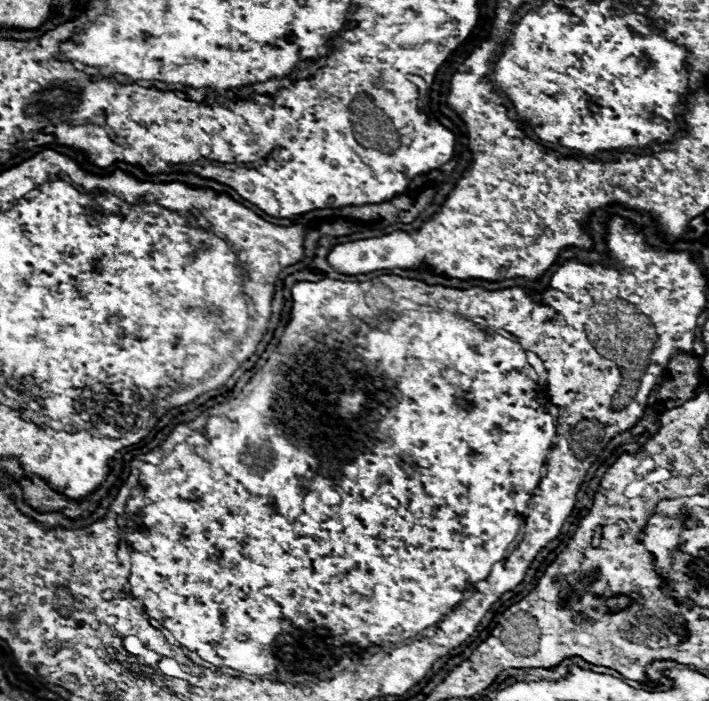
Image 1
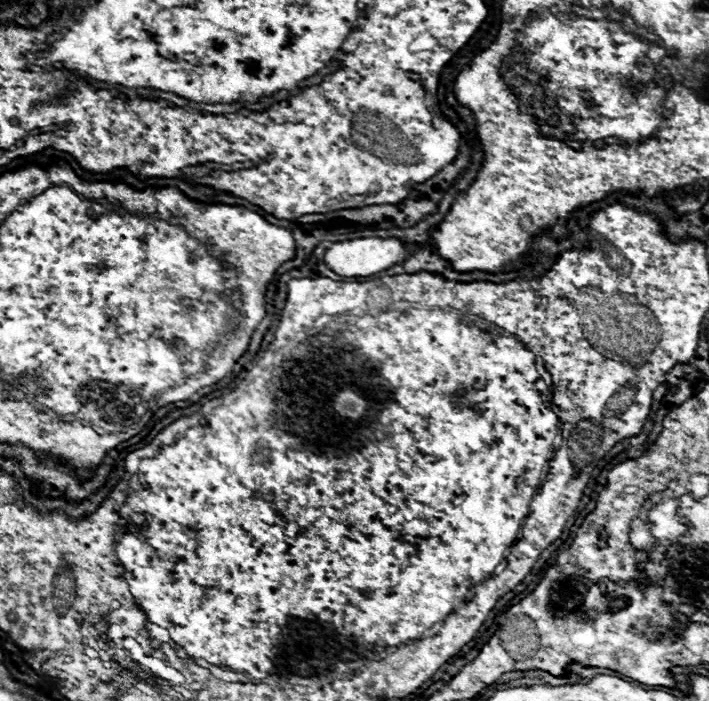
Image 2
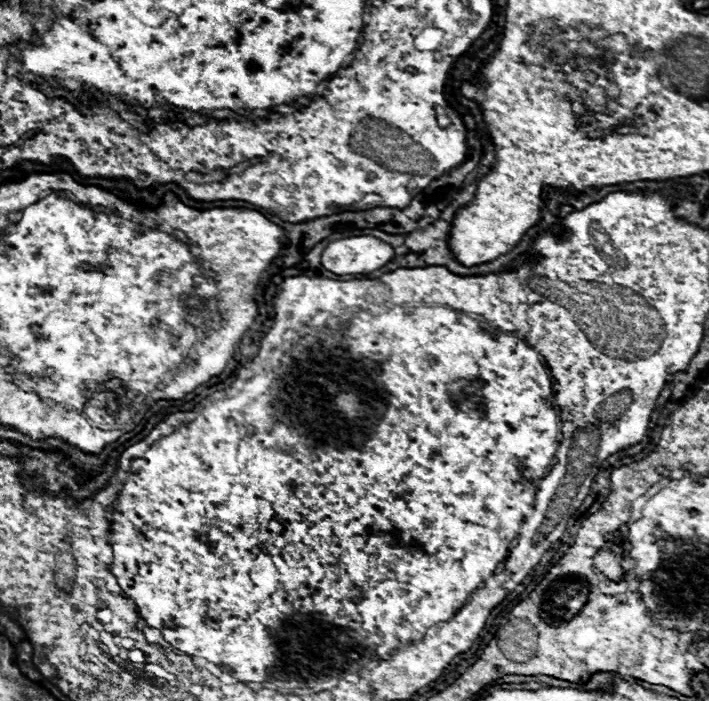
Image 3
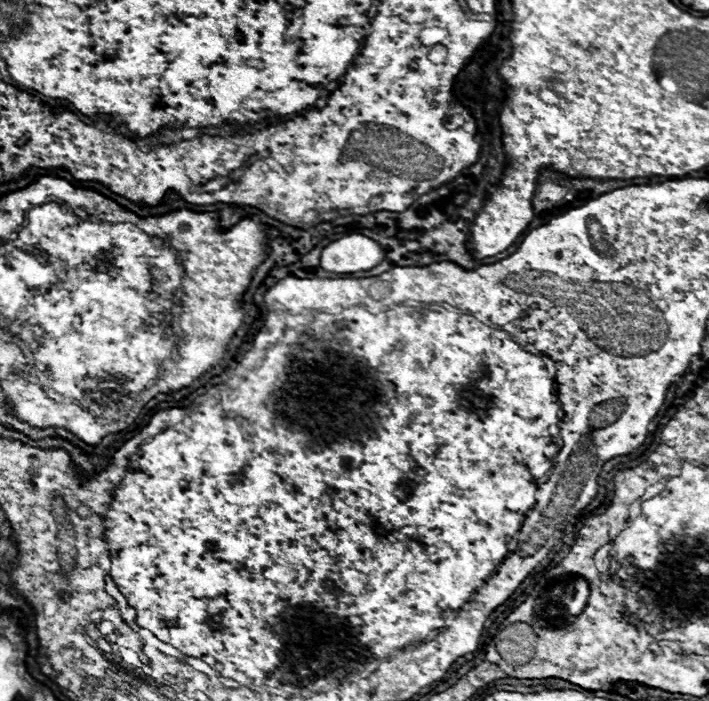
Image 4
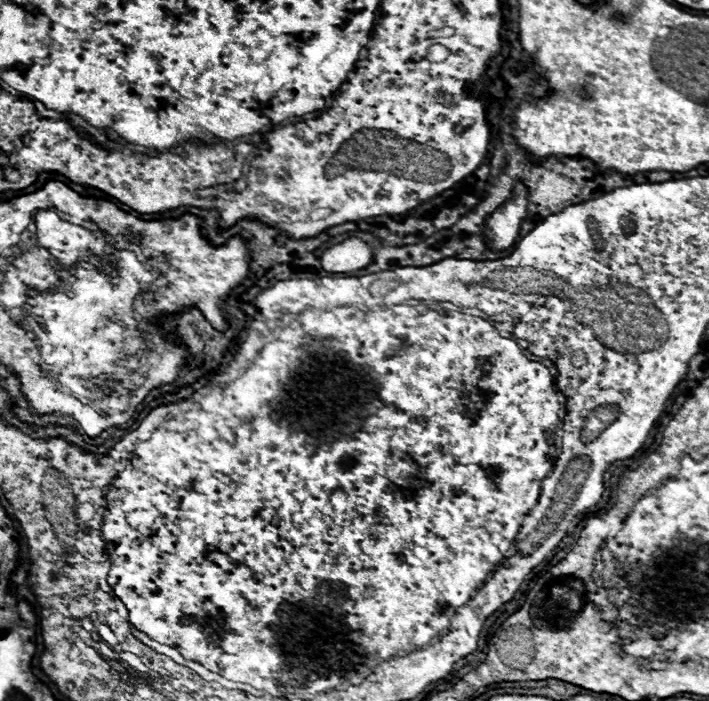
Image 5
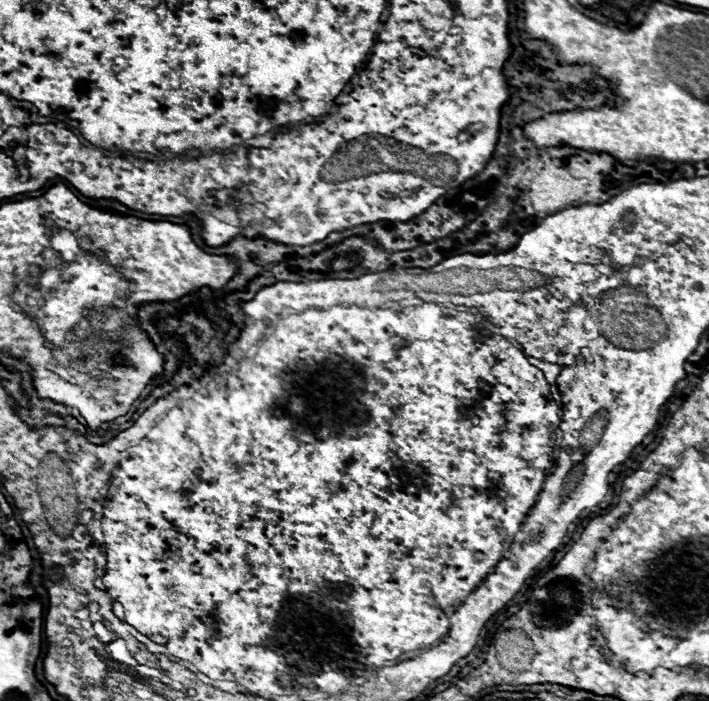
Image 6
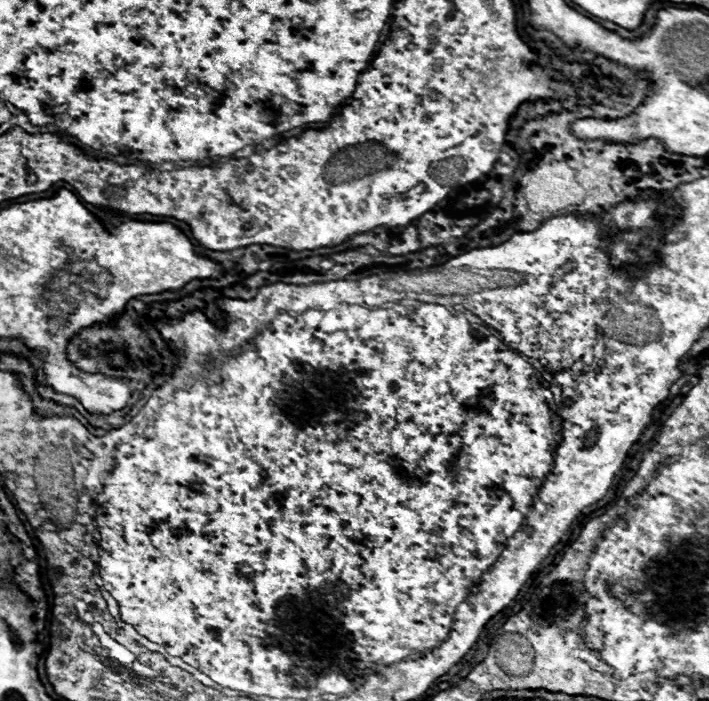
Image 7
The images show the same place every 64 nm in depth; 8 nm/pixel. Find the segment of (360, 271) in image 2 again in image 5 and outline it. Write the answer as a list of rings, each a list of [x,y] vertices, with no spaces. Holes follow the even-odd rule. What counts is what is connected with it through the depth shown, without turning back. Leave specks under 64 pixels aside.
[[[356,236],[322,252],[322,268],[326,272],[356,272],[366,268],[372,260],[372,248]]]

